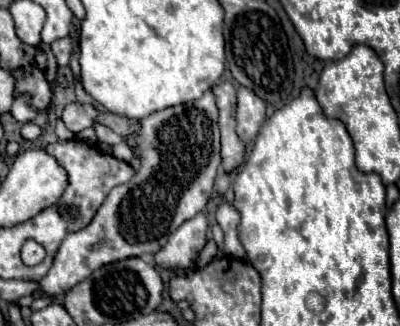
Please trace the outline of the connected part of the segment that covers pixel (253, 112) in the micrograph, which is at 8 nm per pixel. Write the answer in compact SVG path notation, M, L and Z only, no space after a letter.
M239 86L237 90L237 134L243 142L251 142L265 122L265 102Z

